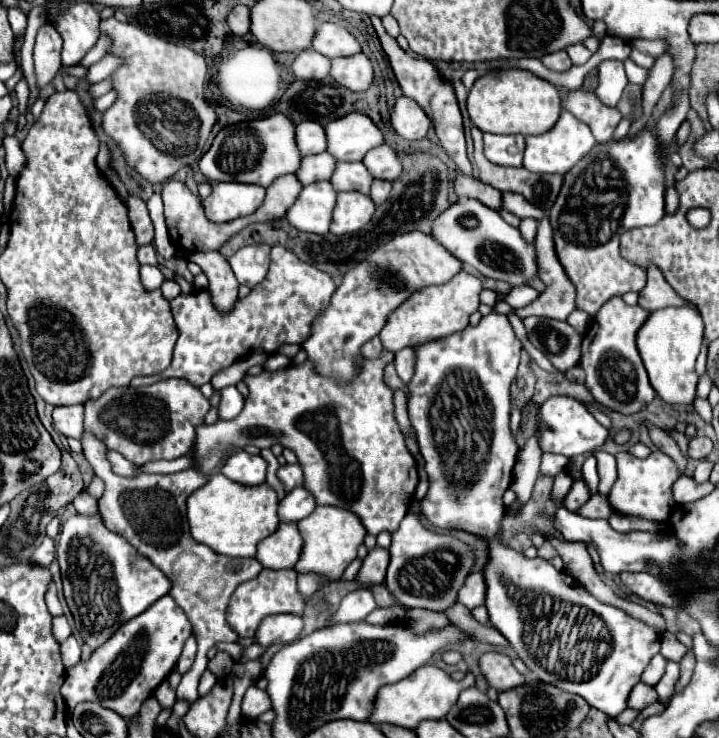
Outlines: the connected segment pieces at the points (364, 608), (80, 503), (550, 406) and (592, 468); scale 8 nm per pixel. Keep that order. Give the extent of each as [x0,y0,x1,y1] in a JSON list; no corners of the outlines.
[[332,587,376,623],[74,489,98,515],[540,395,608,457],[582,457,598,493]]

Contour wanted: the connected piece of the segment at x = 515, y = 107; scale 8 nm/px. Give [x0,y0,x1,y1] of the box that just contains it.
[468,69,560,135]

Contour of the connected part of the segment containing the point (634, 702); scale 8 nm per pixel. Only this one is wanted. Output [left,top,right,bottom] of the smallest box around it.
[628,683,656,711]

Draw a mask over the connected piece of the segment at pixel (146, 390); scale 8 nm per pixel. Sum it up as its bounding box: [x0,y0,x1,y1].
[84,379,210,465]

